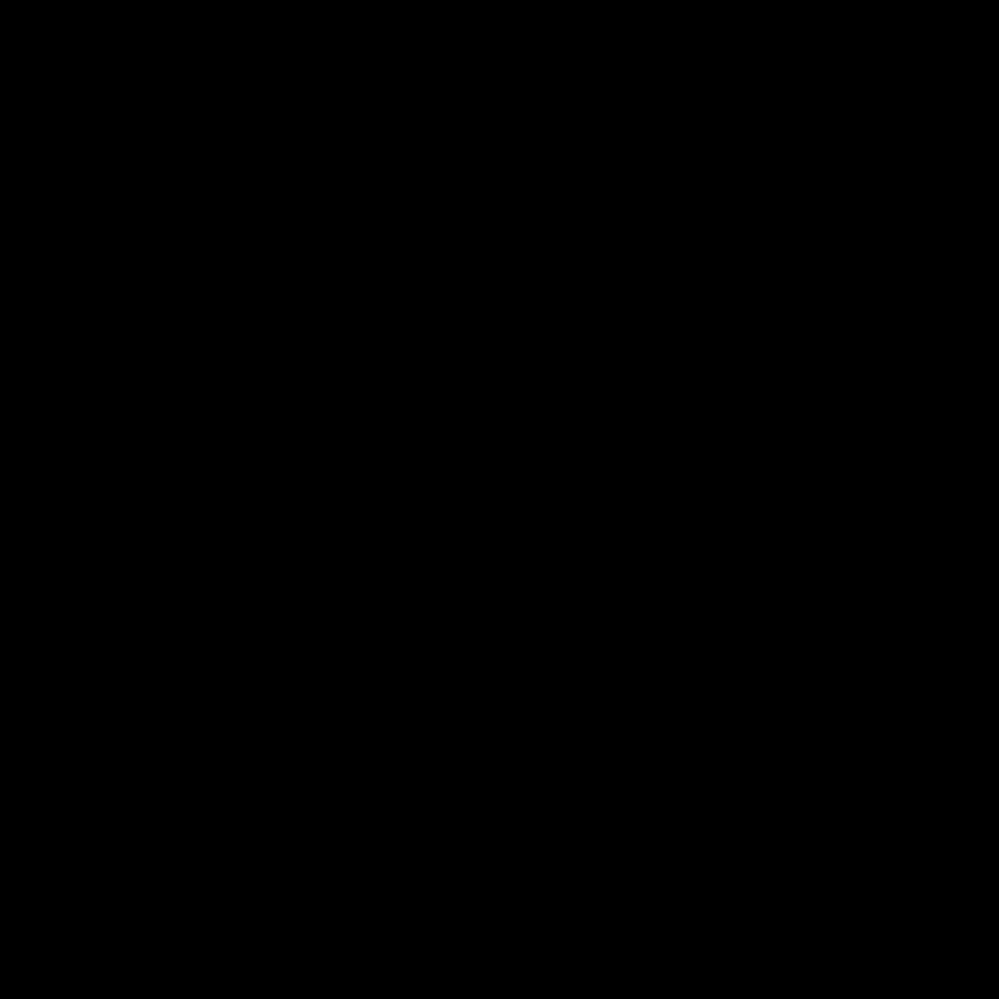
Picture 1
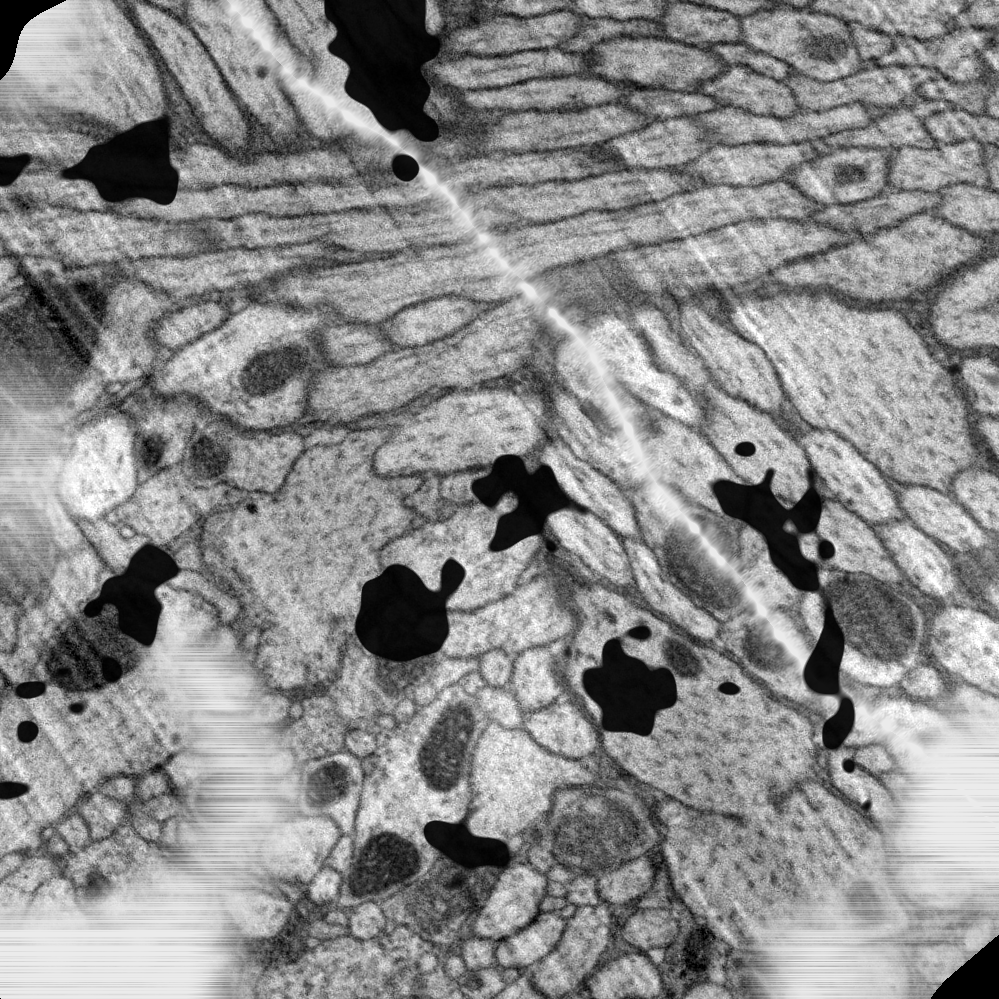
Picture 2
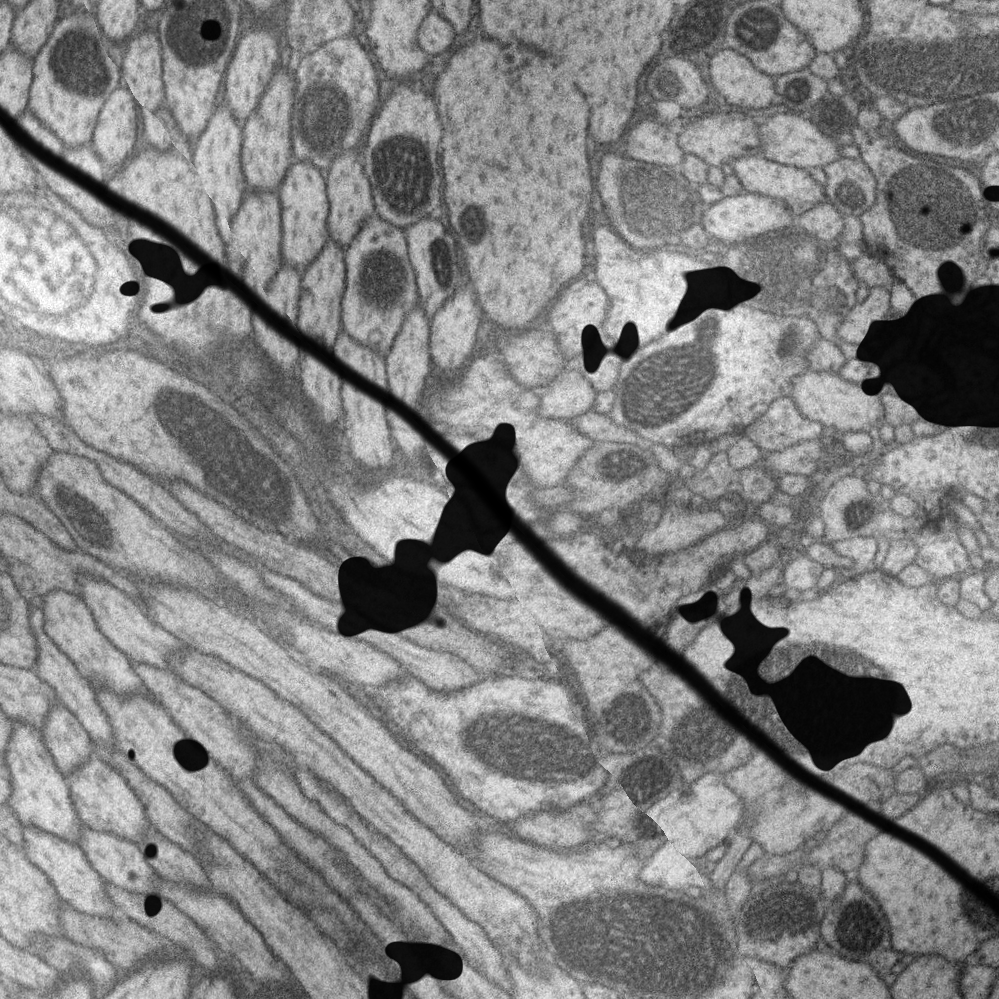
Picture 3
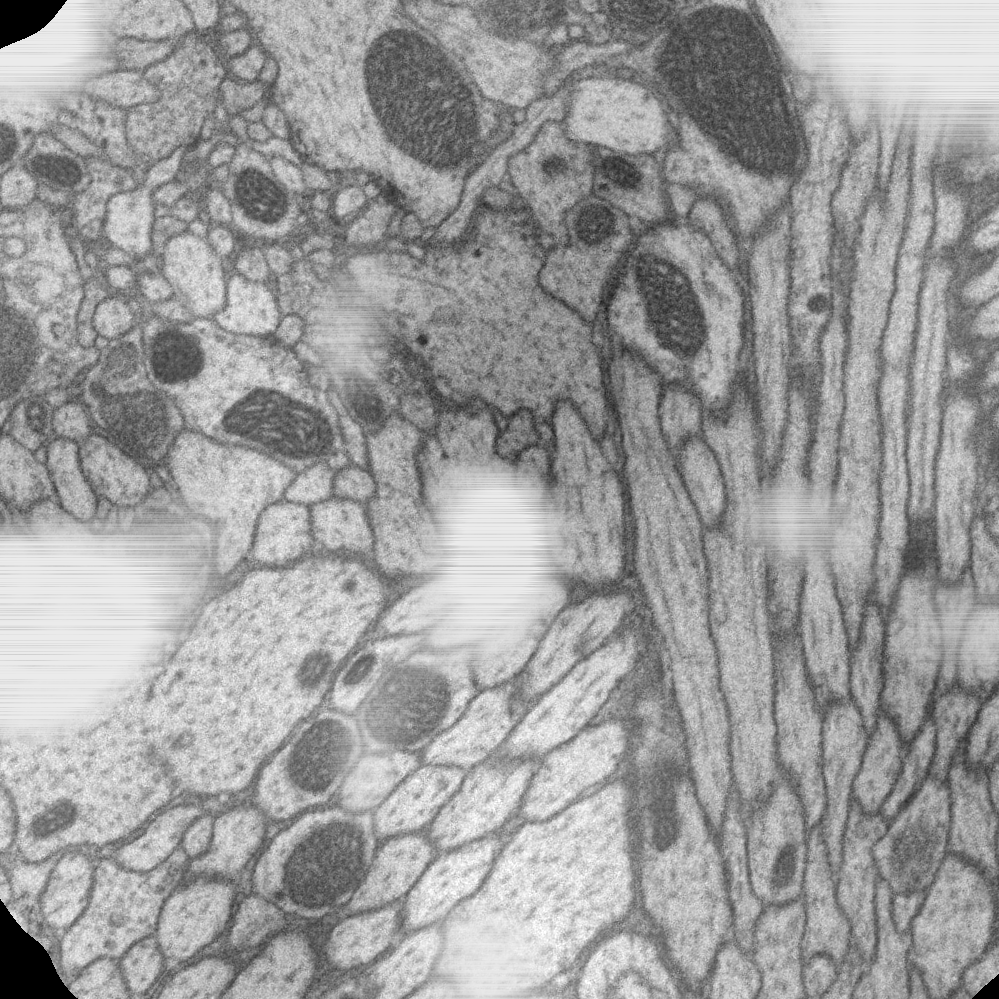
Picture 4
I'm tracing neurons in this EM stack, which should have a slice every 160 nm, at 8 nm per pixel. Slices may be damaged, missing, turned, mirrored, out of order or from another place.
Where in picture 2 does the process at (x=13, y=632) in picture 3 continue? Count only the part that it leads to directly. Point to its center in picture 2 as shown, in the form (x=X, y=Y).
(x=818, y=45)

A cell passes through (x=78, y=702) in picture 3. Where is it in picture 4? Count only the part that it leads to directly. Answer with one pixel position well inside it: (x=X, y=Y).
(x=917, y=756)

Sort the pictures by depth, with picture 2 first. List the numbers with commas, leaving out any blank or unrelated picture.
2, 4, 3

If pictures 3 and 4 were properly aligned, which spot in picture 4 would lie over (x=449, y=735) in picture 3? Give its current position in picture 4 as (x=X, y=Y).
(x=717, y=399)

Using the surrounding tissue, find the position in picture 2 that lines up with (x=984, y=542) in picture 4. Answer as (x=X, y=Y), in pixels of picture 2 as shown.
(x=480, y=7)

